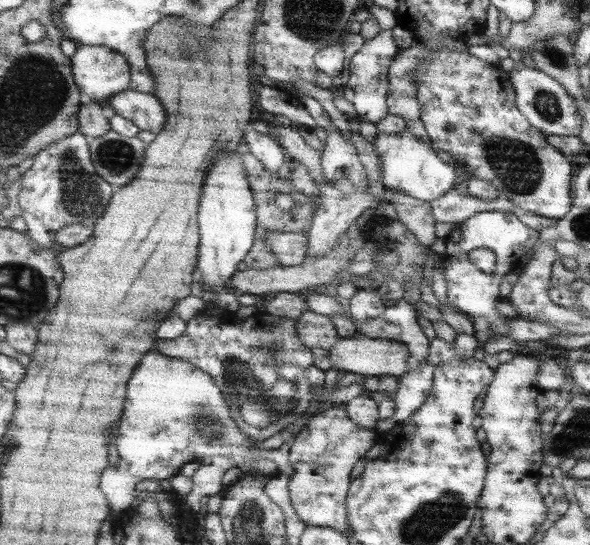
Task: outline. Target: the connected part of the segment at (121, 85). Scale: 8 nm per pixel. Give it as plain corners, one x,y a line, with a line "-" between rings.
80,45
72,57
72,70
80,91
83,91
91,102
109,100
117,93
128,91
132,85
132,70
127,57
103,45

